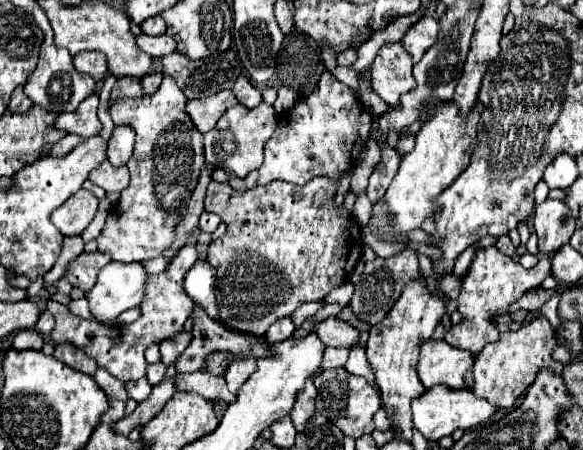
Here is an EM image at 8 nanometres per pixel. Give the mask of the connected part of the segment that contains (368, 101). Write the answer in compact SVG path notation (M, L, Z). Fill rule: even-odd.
M359 76L359 98L366 107L366 109L369 109L369 111L372 114L376 114L378 116L386 113L388 111L389 106L386 104L372 89L370 86L370 83L366 81L364 78Z

